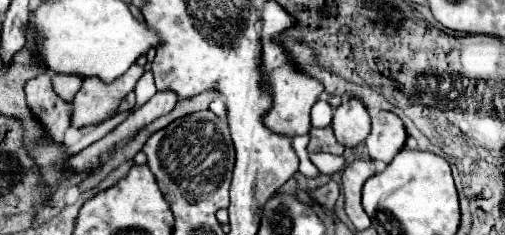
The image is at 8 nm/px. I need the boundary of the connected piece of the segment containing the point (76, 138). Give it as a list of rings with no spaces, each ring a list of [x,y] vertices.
[[[108,120],[82,129],[76,129],[70,126],[64,136],[64,142],[67,146],[67,156],[72,157],[78,154],[92,143],[106,136],[113,128],[111,124],[107,124],[107,121]]]

